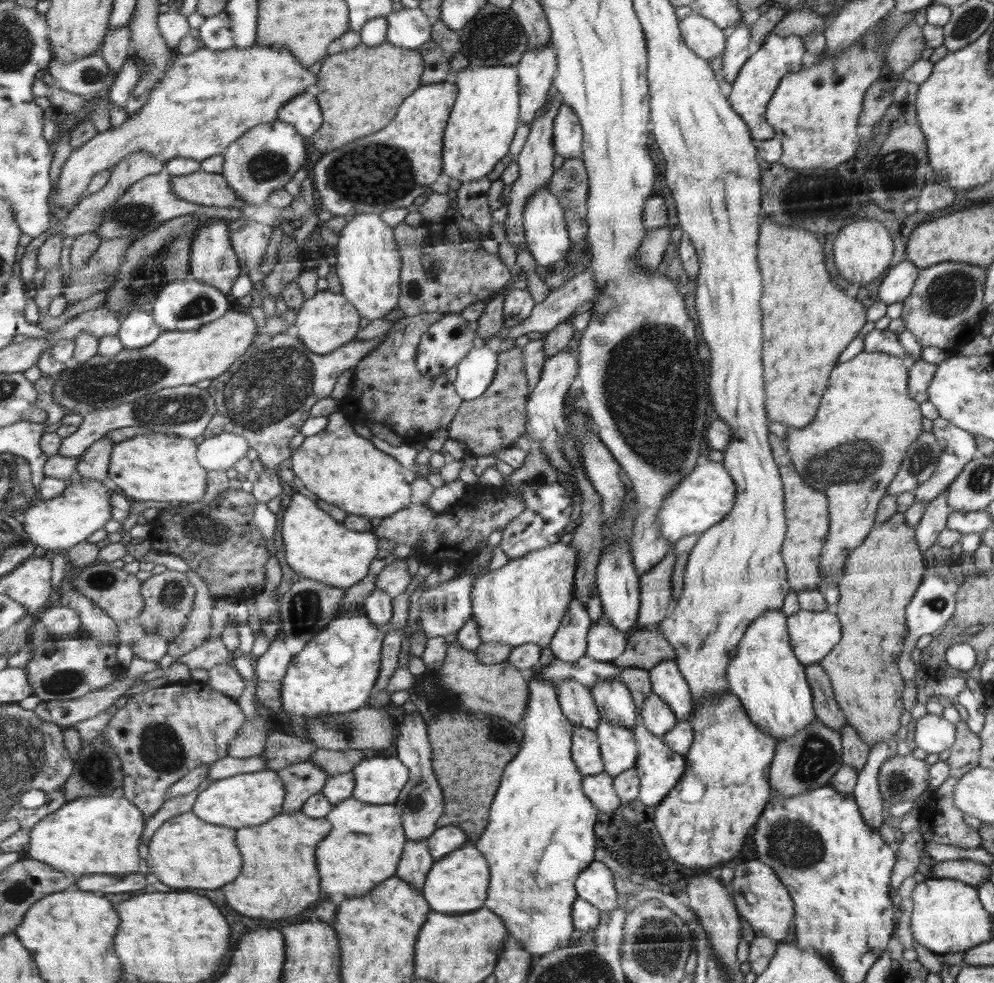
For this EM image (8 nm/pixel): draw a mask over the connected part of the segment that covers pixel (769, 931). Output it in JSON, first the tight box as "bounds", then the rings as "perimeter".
{"bounds":[730,860,796,942],"perimeter":[[[752,860],[738,864],[734,868],[735,876],[730,882],[732,896],[736,901],[738,912],[742,913],[745,922],[754,929],[756,937],[765,937],[776,942],[783,942],[788,935],[790,922],[796,918],[796,906],[781,878],[773,872],[769,865]]]}

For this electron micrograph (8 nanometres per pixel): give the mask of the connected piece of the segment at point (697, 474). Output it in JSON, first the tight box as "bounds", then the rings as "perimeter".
{"bounds":[654,461,737,544],"perimeter":[[[712,461],[698,464],[690,475],[686,475],[686,479],[682,479],[682,483],[678,483],[678,487],[674,487],[674,491],[666,495],[666,500],[662,501],[662,507],[658,509],[658,519],[654,521],[654,525],[673,544],[686,535],[700,535],[722,522],[732,512],[735,502],[737,485],[724,464]]]}

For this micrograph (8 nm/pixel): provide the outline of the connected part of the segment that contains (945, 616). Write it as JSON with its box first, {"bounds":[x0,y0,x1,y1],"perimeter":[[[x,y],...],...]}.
{"bounds":[902,570,957,682],"perimeter":[[[930,570],[925,571],[921,586],[917,588],[918,594],[913,596],[914,600],[909,604],[910,612],[906,608],[905,622],[910,624],[908,640],[906,640],[906,656],[902,656],[902,678],[904,682],[909,682],[915,678],[916,666],[912,661],[912,650],[916,647],[918,639],[922,635],[933,633],[935,630],[942,629],[950,621],[955,611],[955,592],[957,586],[954,582],[947,583],[942,577],[932,574]]]}

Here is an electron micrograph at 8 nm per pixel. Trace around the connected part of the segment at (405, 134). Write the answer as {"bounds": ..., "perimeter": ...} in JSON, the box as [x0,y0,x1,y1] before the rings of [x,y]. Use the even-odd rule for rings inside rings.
{"bounds":[314,80,458,216],"perimeter":[[[446,80],[441,83],[421,85],[417,88],[418,92],[414,91],[414,96],[410,96],[410,100],[406,100],[406,104],[402,104],[402,112],[398,112],[398,120],[394,120],[394,124],[390,124],[390,128],[386,128],[386,132],[376,132],[374,136],[366,136],[366,140],[354,140],[354,144],[344,144],[346,148],[342,150],[336,150],[332,152],[326,152],[320,160],[317,160],[316,166],[314,166],[314,182],[316,188],[316,197],[321,205],[321,208],[331,212],[335,216],[353,216],[357,214],[366,213],[378,213],[410,206],[422,192],[424,188],[428,188],[430,184],[436,182],[436,178],[440,176],[442,172],[442,132],[448,124],[448,120],[451,114],[451,110],[454,104],[457,102],[458,85],[454,84],[450,80]]]}

